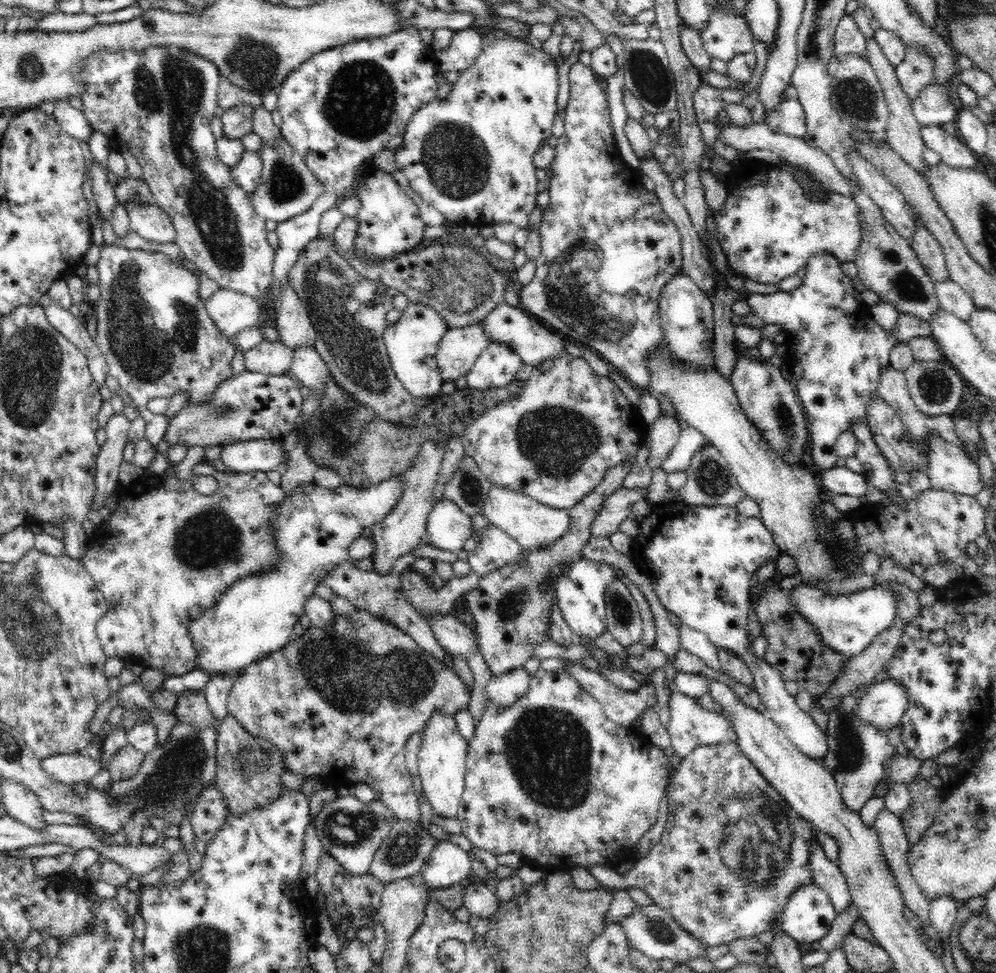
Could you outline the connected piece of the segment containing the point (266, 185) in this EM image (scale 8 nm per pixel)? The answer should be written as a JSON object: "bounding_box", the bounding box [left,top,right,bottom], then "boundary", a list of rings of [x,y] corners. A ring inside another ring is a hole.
{"bounding_box":[250,140,324,223],"boundary":[[[282,140],[276,146],[262,145],[262,148],[258,151],[263,164],[262,176],[260,176],[260,182],[256,190],[250,194],[250,199],[252,199],[252,205],[254,205],[254,212],[264,222],[272,220],[275,223],[282,223],[306,212],[318,196],[322,194],[324,185],[304,162],[302,155],[295,152],[286,140]]]}

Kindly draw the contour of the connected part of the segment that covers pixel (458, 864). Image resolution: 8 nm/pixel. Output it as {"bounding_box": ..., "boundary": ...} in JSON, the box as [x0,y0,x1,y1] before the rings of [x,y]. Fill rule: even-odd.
{"bounding_box":[421,840,471,889],"boundary":[[[438,840],[421,868],[423,881],[430,889],[448,888],[468,877],[471,855],[459,845]]]}

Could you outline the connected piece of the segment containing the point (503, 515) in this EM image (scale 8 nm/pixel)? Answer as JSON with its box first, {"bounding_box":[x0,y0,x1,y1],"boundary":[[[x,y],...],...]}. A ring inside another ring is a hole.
{"bounding_box":[483,486,572,550],"boundary":[[[495,486],[491,489],[488,499],[483,507],[483,514],[490,525],[508,534],[523,550],[536,548],[538,545],[549,545],[566,534],[572,523],[569,510],[556,510],[543,506],[540,502],[514,490]]]}

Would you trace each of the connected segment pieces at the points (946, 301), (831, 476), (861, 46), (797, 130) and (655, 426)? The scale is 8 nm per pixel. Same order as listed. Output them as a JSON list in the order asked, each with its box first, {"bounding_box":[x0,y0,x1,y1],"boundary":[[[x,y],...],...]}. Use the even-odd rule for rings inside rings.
[{"bounding_box":[935,279,977,322],"boundary":[[[952,279],[935,283],[935,291],[940,309],[951,312],[964,322],[969,320],[972,311],[977,307],[972,296]]]},{"bounding_box":[816,466,867,496],"boundary":[[[840,466],[825,470],[816,475],[817,485],[826,494],[844,494],[846,496],[865,496],[867,491],[866,476],[854,473]]]},{"bounding_box":[835,14,867,59],"boundary":[[[846,14],[835,31],[835,57],[837,59],[846,54],[858,54],[866,58],[867,39],[860,32],[852,15]]]},{"bounding_box":[764,98,807,138],"boundary":[[[798,98],[784,99],[774,110],[764,116],[764,124],[771,132],[803,138],[807,132],[806,114]]]},{"bounding_box":[648,416,684,470],"boundary":[[[663,416],[650,426],[650,454],[648,463],[652,464],[652,470],[661,468],[661,463],[668,457],[672,448],[677,443],[680,431],[684,428],[684,423],[673,416]]]}]

